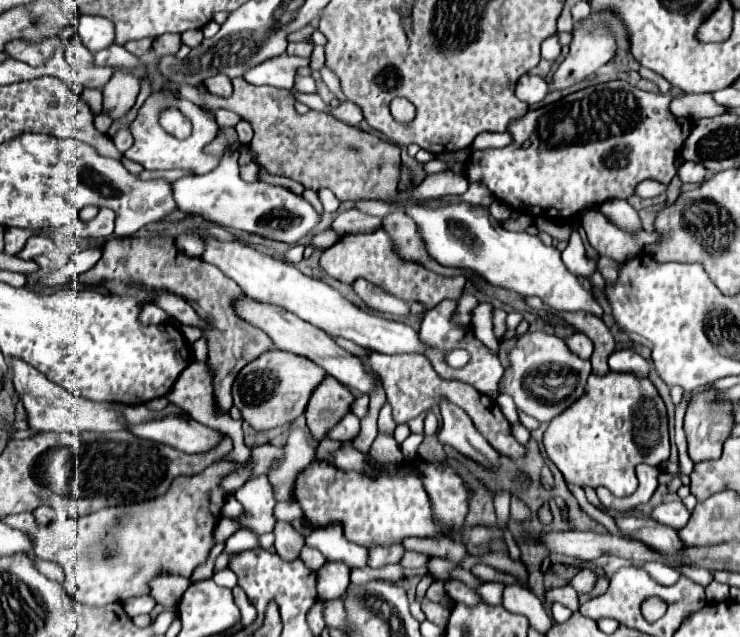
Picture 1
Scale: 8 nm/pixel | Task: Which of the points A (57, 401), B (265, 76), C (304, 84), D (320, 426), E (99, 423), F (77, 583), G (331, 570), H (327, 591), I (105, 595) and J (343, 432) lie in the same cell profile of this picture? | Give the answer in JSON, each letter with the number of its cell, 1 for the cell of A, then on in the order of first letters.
{"A":1,"B":2,"C":3,"D":4,"E":1,"F":5,"G":6,"H":6,"I":5,"J":7}

